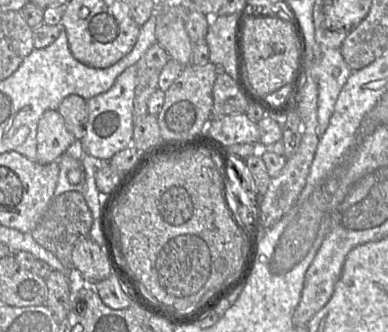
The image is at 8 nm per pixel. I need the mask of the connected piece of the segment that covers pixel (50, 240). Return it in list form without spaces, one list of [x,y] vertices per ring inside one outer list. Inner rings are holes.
[[[68,191],[53,197],[45,214],[31,231],[31,235],[39,245],[54,254],[64,266],[73,267],[73,249],[80,240],[89,238],[92,224],[93,216],[82,193]]]

